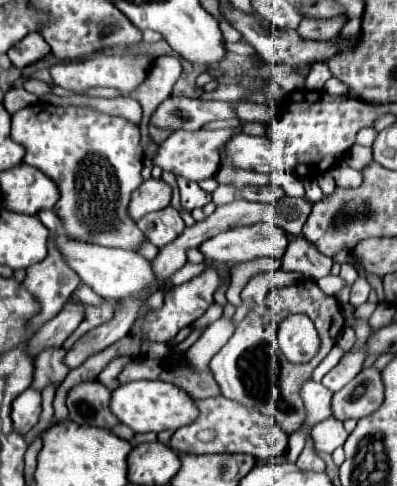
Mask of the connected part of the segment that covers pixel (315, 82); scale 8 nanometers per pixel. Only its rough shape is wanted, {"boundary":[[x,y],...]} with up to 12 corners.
{"boundary":[[315,63],[307,75],[309,89],[323,89],[329,77],[327,63]]}

